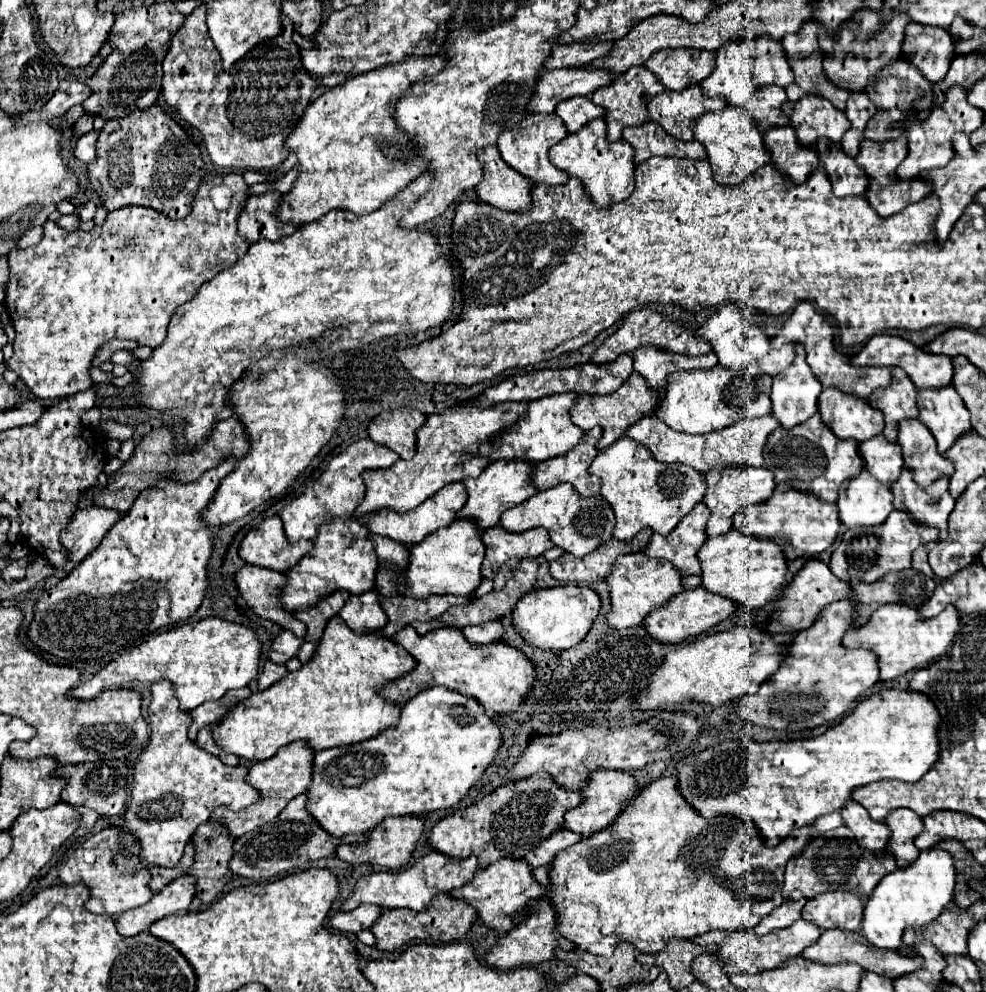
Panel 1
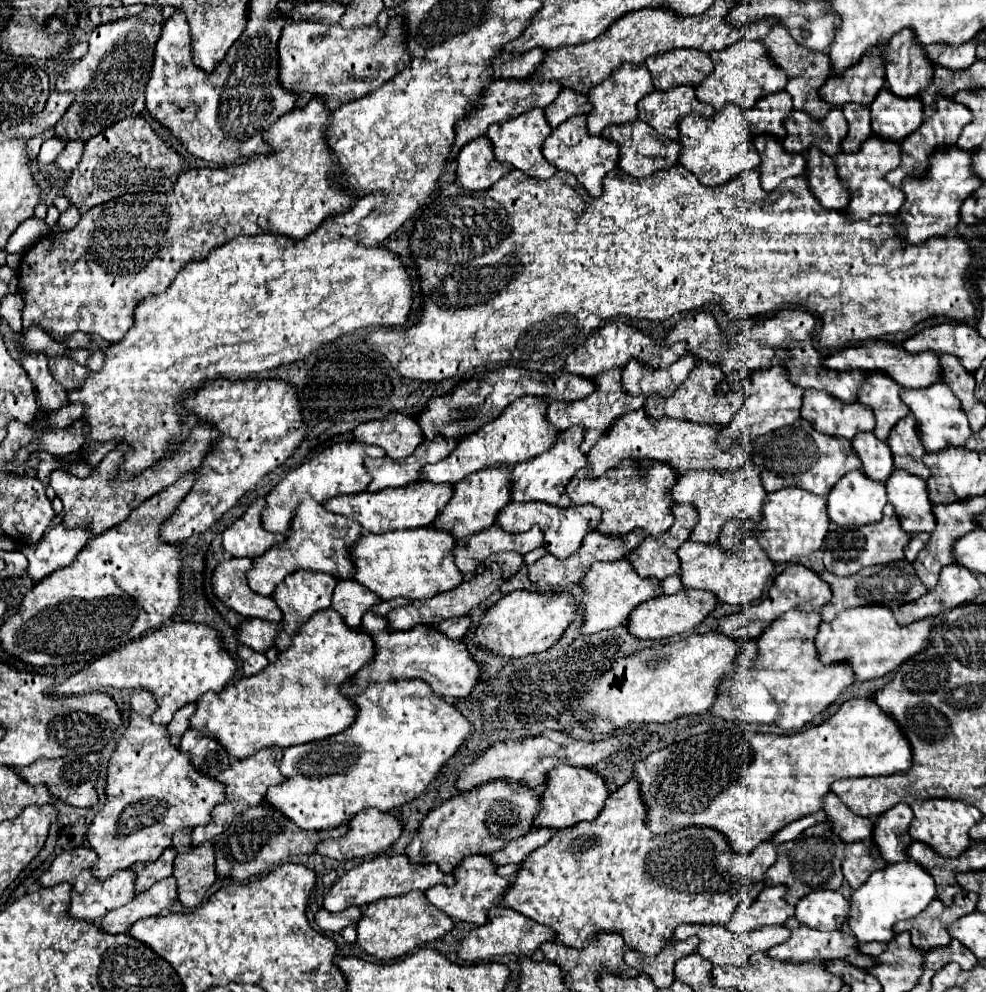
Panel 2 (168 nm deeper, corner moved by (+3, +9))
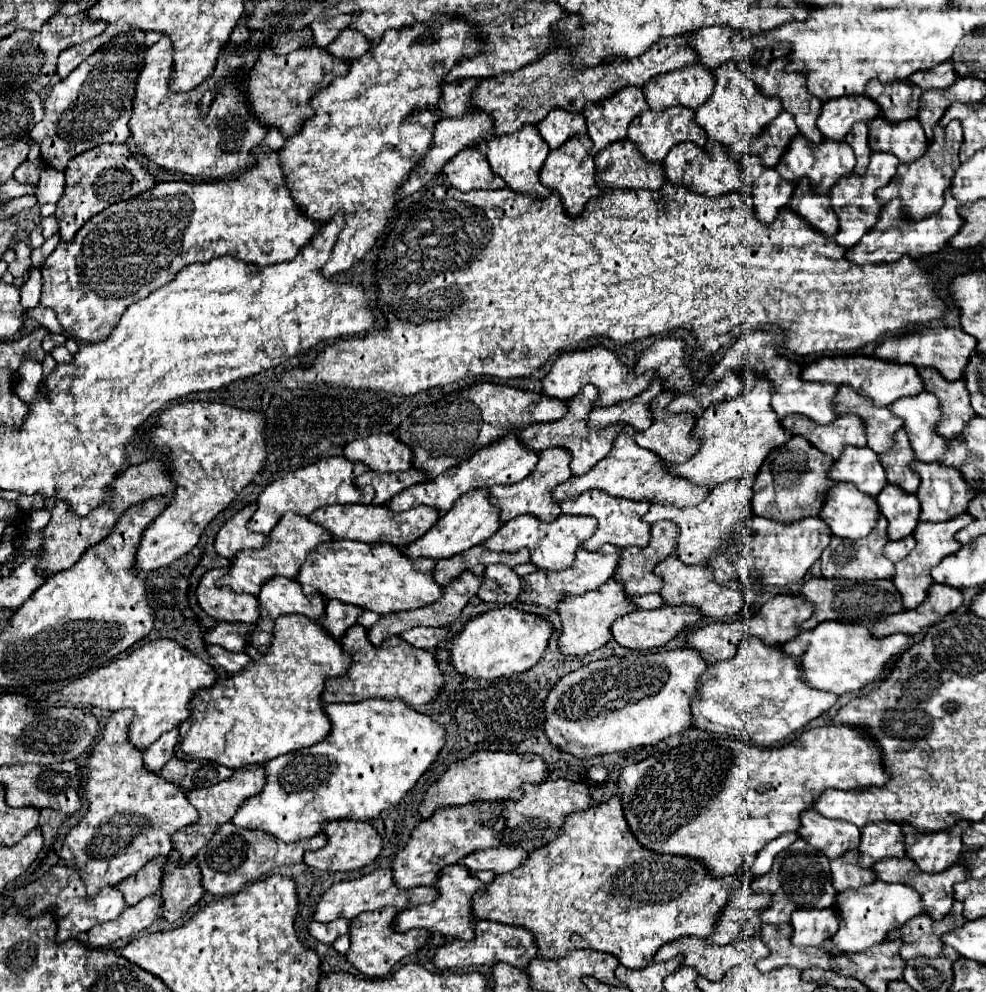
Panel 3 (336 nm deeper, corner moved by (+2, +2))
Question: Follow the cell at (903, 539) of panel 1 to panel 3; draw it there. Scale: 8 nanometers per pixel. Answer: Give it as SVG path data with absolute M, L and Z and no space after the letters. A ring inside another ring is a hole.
M879 517L877 527L863 539L859 541L843 541L841 537L831 537L829 547L821 555L821 571L823 577L833 579L833 577L843 577L851 581L861 581L861 579L891 579L895 575L895 563L883 557L883 547L889 543L887 537L887 519Z

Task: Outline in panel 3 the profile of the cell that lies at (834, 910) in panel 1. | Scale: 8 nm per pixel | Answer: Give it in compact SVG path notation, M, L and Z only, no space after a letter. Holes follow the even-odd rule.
M799 909L791 915L795 945L819 947L823 941L835 935L839 929L839 917L835 909Z

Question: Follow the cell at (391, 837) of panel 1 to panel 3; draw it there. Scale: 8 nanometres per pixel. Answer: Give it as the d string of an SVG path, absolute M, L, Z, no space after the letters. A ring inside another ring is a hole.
M331 821L323 827L323 831L327 835L327 845L319 851L309 851L305 855L307 865L323 869L323 871L361 869L365 865L371 865L383 849L383 839L369 821Z

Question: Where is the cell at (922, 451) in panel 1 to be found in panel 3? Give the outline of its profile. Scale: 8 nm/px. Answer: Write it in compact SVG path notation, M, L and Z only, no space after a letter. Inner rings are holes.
M903 427L895 433L893 447L887 453L879 455L879 461L887 473L889 483L899 485L907 493L917 493L919 475L911 469L911 461L915 461L915 455L911 453L911 445L907 441L907 433Z

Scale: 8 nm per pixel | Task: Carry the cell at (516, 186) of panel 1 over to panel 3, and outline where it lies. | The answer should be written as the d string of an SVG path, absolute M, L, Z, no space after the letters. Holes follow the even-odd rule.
M477 147L463 149L457 157L453 157L453 161L449 161L449 165L443 167L443 173L459 191L503 189L507 185L499 175L491 171L487 157Z

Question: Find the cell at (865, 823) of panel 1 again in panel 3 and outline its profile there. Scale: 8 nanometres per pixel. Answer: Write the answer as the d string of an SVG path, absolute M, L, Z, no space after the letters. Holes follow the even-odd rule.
M807 809L803 813L799 833L805 841L809 841L815 849L821 849L831 859L843 855L847 849L857 849L861 837L861 831L855 825L827 819L815 809Z

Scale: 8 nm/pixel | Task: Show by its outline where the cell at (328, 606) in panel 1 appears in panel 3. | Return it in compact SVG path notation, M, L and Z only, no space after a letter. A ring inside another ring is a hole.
M271 577L263 583L263 589L257 597L261 621L255 625L255 633L251 637L251 645L261 653L267 653L271 647L273 627L277 617L287 613L301 613L311 619L321 619L325 613L325 603L319 593L315 597L305 597L303 587L295 579L287 577Z

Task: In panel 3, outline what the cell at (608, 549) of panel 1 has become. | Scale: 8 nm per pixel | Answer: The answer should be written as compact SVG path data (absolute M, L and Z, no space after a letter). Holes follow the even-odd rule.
M601 547L599 551L585 551L585 549L577 549L577 559L573 563L573 567L565 569L565 571L547 571L547 569L539 569L531 575L523 577L523 591L519 595L519 601L523 603L537 603L537 605L545 605L549 609L557 609L559 601L569 595L581 595L587 593L591 589L597 589L599 585L603 585L609 577L613 577L617 563L619 563L619 547Z

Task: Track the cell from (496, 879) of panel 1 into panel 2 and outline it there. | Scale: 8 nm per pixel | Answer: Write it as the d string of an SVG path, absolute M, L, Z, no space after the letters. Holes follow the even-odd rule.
M468 856L464 858L456 868L454 868L454 878L456 884L454 886L434 886L430 890L426 890L426 898L432 906L436 906L438 910L442 910L444 914L448 914L452 920L460 920L460 922L468 922L474 926L482 926L486 924L486 916L488 916L488 908L496 906L498 900L502 898L502 894L508 888L508 880L500 878L496 874L496 866L494 862L490 862L488 856Z

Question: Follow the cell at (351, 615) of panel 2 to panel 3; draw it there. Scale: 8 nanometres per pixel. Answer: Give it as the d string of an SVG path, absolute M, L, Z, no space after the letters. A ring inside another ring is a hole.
M327 601L323 625L335 639L341 639L347 633L347 629L357 623L361 613L363 609L355 609L355 605L343 605L341 601Z

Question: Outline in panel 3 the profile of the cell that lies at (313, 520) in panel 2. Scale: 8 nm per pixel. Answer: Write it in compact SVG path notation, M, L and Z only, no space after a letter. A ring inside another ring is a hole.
M287 513L281 517L279 525L269 533L269 545L259 551L241 551L233 559L231 571L217 581L217 587L229 587L229 589L235 589L235 593L251 593L257 597L259 589L263 587L263 581L267 581L269 577L275 577L275 575L297 577L303 561L307 559L307 553L311 553L311 549L327 541L333 541L331 533L323 531L321 525L307 521L307 515Z

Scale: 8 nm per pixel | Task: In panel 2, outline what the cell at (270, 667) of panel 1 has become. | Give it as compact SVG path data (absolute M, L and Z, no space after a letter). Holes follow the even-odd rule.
M240 644L238 646L238 656L242 660L242 674L244 676L252 676L252 674L258 674L260 670L264 670L268 666L268 660L262 652L256 652L256 650L250 650L248 646Z

